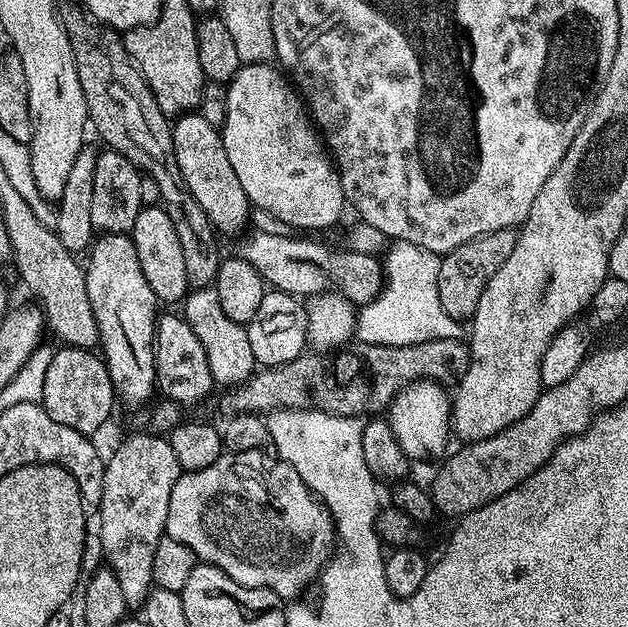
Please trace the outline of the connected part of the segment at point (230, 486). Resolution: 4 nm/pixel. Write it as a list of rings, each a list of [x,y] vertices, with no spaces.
[[[264,452],[223,454],[212,466],[179,476],[168,502],[166,535],[184,542],[201,563],[224,570],[228,578],[249,588],[272,590],[286,602],[301,597],[298,595],[321,577],[336,548],[334,517],[326,505],[292,466]]]

